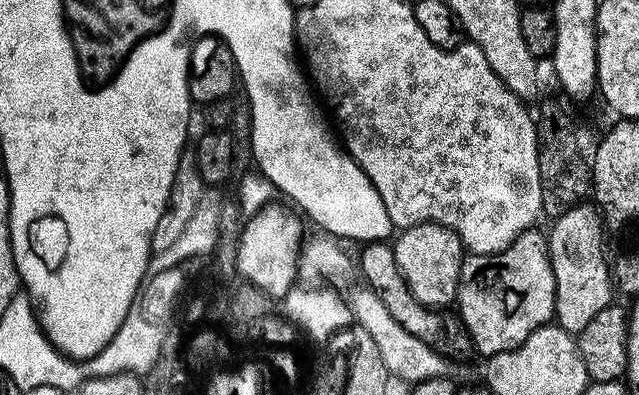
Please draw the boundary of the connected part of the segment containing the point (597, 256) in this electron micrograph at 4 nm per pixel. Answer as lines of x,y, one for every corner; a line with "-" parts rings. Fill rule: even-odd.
578,202
575,207
571,207
568,212
553,218
550,225
552,228
547,228
546,238
548,240
548,256
550,257
550,265
554,269
554,289
556,290
556,314
554,316
555,322
561,327
563,331
571,331
578,333
582,329
586,329
586,325
590,325
590,321
594,321
594,317
598,317
598,313
602,313
602,309
606,309
613,302
612,291
614,292
614,280
610,270
610,259
606,254
606,247
604,251
604,239
606,243
606,228
601,212
597,210
591,202

